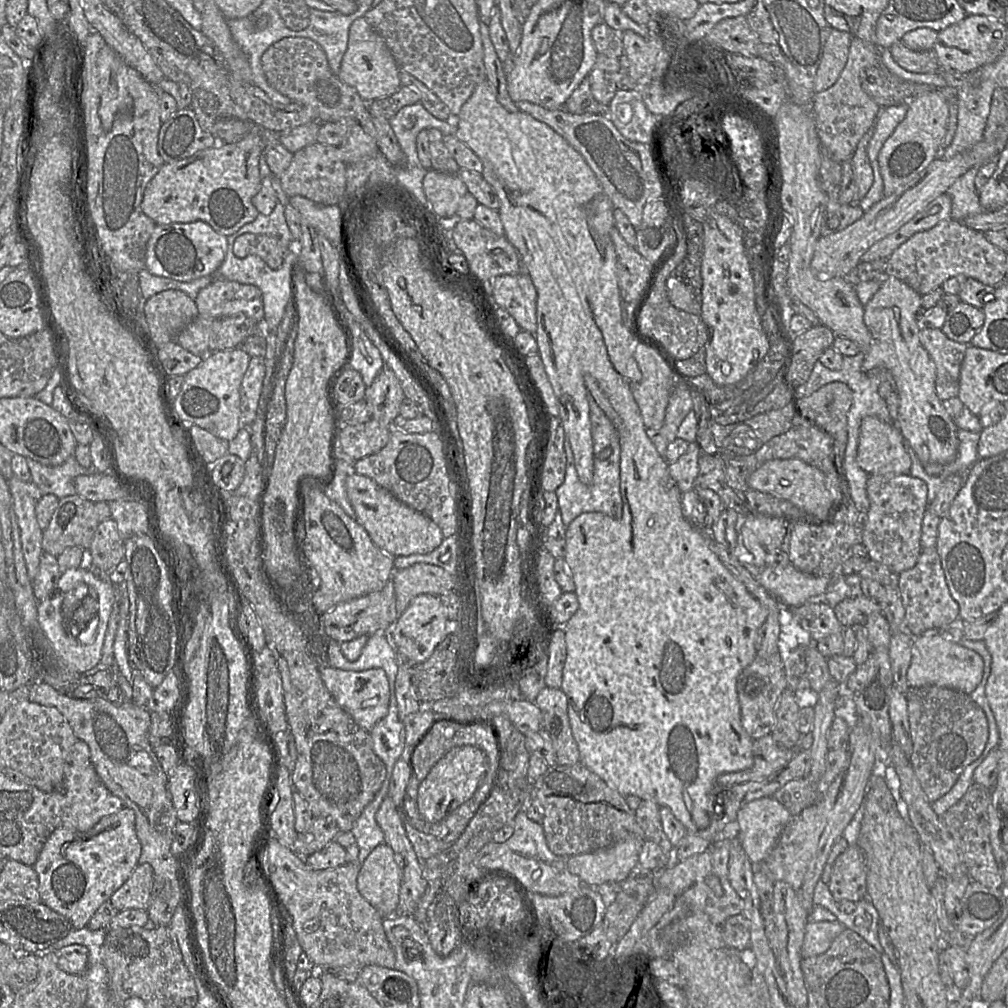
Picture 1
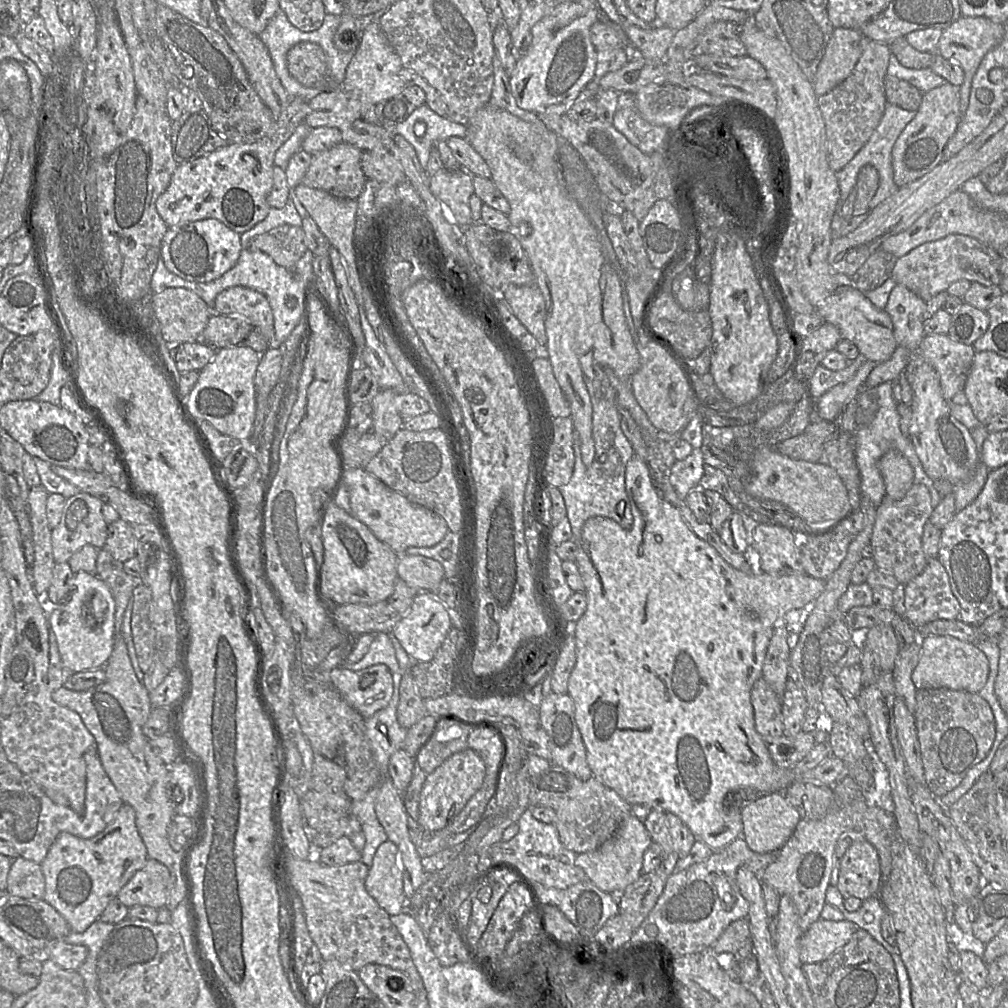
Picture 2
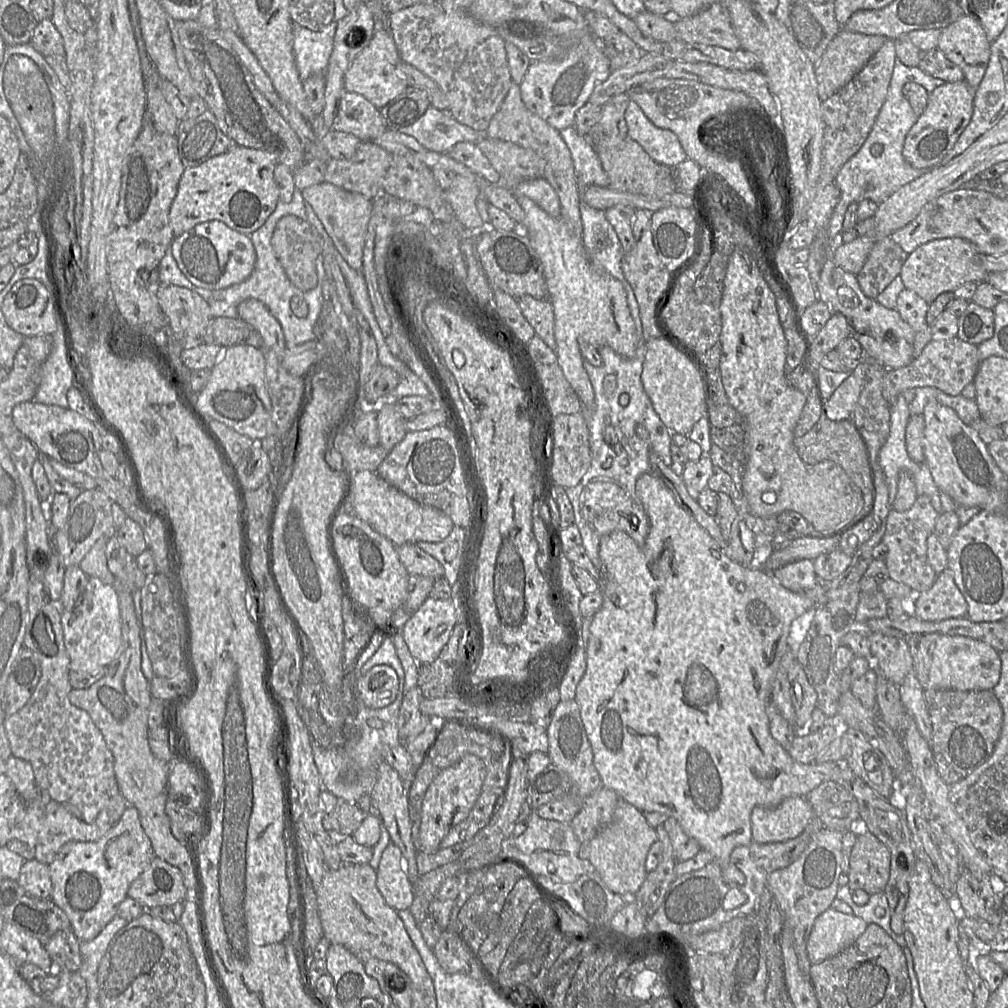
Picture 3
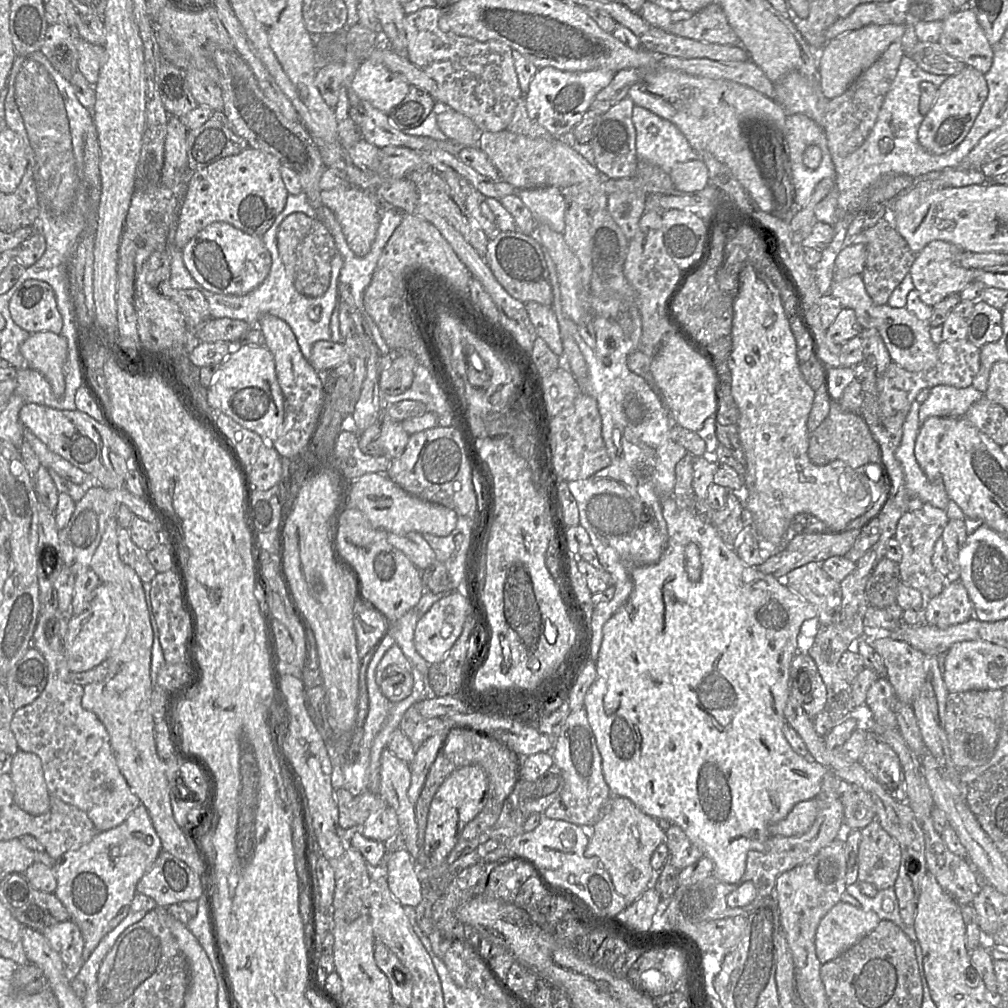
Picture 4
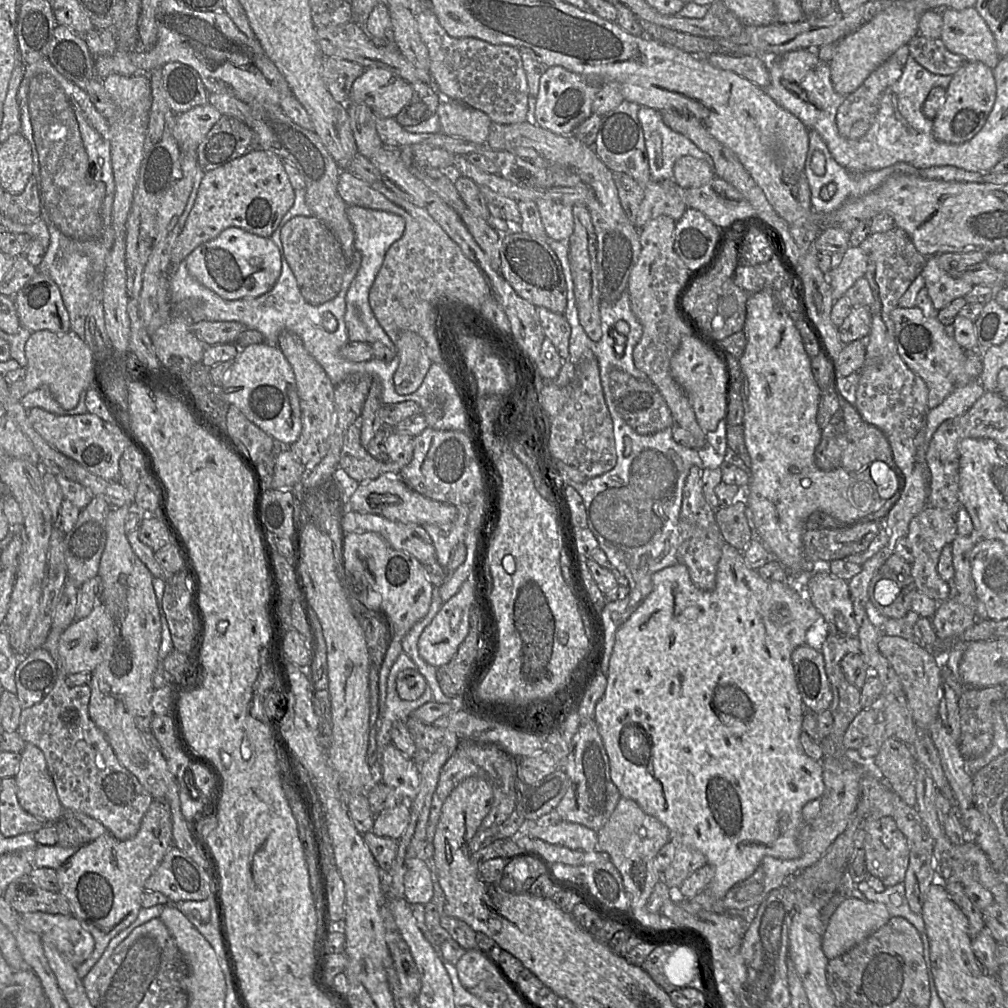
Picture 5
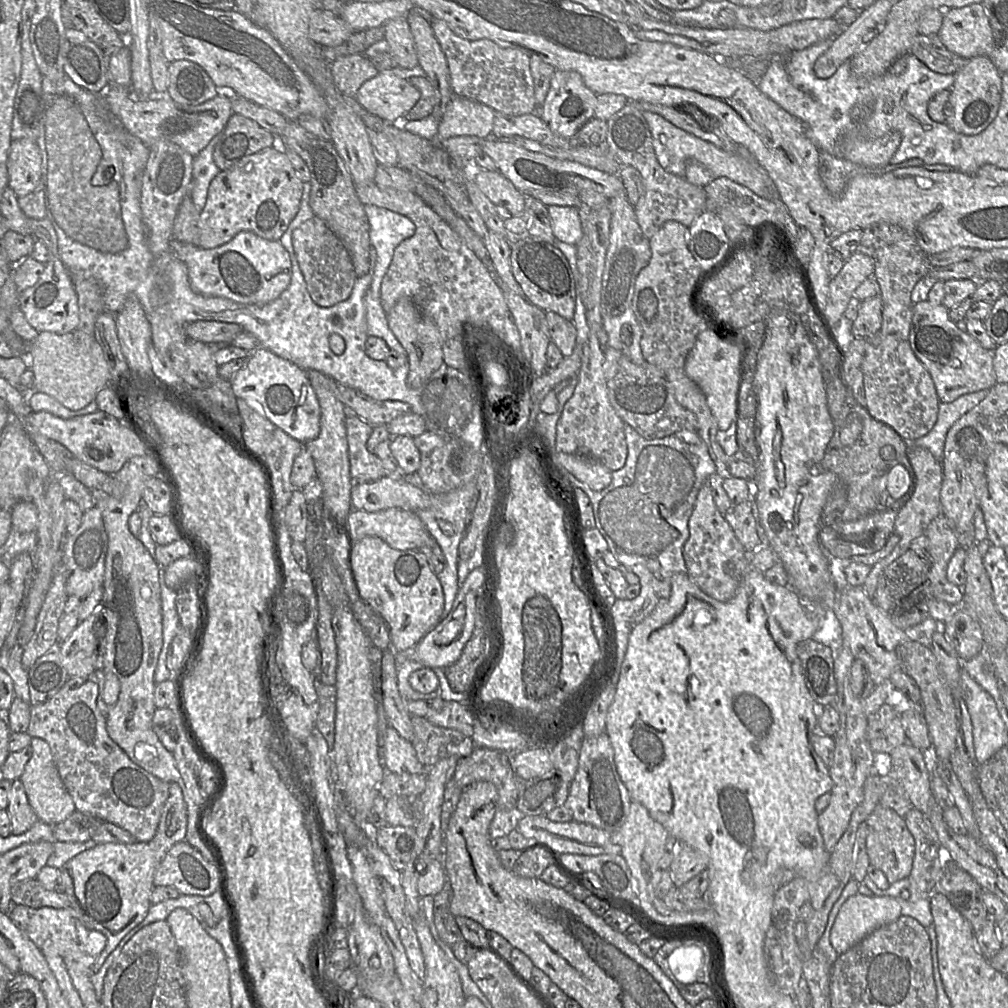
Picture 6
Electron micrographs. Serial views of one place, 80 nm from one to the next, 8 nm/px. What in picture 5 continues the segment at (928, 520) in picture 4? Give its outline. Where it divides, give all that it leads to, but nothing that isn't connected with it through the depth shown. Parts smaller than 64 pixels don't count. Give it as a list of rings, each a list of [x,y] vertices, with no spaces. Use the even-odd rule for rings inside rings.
[[[931,506],[924,508],[909,524],[906,538],[912,553],[911,575],[914,586],[917,591],[937,601],[947,600],[954,591],[953,585],[938,573],[937,565],[942,549],[950,545],[957,535],[955,516]]]

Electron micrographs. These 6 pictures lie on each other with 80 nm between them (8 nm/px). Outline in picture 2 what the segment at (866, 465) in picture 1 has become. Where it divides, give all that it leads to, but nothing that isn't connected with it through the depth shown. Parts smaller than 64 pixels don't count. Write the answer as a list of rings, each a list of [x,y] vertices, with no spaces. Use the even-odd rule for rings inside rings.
[[[891,449],[881,456],[878,468],[883,478],[886,495],[893,500],[902,499],[914,484],[914,470],[907,458]]]

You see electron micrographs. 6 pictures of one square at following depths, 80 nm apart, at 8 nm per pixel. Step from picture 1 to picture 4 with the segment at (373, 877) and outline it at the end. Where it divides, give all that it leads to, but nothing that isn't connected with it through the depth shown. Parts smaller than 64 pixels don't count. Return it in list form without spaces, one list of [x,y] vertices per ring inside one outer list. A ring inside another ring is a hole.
[[[406,849],[395,851],[385,864],[385,878],[392,896],[402,906],[416,907],[422,898],[417,863]]]

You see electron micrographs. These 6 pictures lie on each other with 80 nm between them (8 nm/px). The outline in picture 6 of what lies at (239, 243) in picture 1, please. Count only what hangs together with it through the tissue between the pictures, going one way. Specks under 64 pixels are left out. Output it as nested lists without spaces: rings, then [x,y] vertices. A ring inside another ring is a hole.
[[[318,217],[305,221],[293,231],[292,242],[307,289],[315,304],[328,308],[347,300],[357,276],[348,252],[324,221]]]

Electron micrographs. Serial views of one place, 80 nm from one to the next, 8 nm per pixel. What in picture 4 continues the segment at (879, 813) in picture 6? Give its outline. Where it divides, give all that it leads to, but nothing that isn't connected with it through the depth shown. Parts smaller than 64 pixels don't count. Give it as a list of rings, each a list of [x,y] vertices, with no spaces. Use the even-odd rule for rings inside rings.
[[[877,820],[861,829],[857,855],[858,883],[868,882],[878,891],[892,887],[900,863],[900,845]]]

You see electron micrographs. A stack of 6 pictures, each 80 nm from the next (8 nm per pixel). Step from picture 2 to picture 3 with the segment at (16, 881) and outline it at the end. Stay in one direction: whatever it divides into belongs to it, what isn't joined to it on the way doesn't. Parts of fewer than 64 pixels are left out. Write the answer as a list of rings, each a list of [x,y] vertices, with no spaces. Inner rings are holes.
[[[35,859],[26,860],[21,867],[17,882],[36,898],[46,899],[51,896],[53,884],[48,864]]]

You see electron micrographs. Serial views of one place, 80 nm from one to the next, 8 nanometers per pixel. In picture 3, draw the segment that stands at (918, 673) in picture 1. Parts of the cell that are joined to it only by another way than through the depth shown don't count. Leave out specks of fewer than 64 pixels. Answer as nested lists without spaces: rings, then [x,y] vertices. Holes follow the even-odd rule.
[[[944,636],[935,640],[927,689],[958,691],[992,690],[999,682],[1001,659],[989,644],[966,636]]]

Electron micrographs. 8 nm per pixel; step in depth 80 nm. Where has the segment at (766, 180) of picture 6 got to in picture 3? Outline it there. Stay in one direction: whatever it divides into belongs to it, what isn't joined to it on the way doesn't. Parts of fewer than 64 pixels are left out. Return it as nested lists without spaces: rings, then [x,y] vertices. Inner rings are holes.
[[[630,100],[624,117],[627,123],[628,137],[639,144],[654,161],[673,169],[688,159],[677,135],[669,129],[655,126],[633,100]]]

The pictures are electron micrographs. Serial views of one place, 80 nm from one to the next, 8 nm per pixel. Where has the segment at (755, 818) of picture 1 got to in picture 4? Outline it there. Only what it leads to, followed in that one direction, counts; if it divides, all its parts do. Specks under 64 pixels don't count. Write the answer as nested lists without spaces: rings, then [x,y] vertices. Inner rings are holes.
[[[815,799],[797,803],[781,821],[772,824],[768,831],[770,837],[791,837],[805,833],[814,823],[817,816]]]

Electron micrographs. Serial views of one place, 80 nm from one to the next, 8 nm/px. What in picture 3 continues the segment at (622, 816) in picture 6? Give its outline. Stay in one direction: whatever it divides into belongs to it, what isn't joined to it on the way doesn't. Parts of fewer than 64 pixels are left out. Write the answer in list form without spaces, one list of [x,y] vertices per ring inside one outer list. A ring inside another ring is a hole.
[[[575,699],[561,700],[557,704],[546,733],[549,743],[547,754],[552,764],[568,774],[572,782],[572,788],[563,798],[539,807],[536,813],[546,820],[570,823],[580,811],[584,800],[603,786],[599,773],[593,765],[592,748],[581,720],[580,707]]]

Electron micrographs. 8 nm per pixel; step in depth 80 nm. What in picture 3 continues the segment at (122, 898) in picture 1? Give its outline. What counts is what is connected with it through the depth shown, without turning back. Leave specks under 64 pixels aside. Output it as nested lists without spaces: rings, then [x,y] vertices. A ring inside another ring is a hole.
[[[155,856],[131,883],[127,897],[144,907],[171,907],[177,902],[185,902],[189,898],[189,891],[180,869]]]

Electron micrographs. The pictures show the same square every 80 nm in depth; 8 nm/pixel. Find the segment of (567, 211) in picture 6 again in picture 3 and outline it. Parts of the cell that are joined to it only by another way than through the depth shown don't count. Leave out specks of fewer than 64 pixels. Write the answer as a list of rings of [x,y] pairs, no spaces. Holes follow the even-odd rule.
[[[544,178],[525,180],[515,186],[514,195],[525,196],[534,201],[553,218],[561,218],[561,204],[551,184]]]

